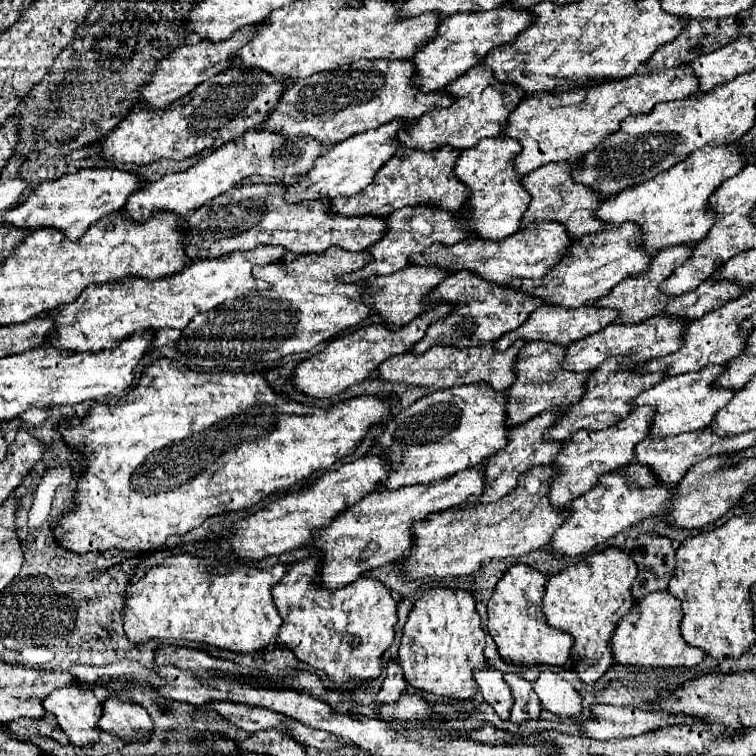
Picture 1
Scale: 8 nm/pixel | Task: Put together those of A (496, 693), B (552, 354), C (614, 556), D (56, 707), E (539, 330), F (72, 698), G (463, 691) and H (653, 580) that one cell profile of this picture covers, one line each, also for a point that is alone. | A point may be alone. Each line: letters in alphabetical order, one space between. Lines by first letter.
A
B
C
D F
E
G
H

